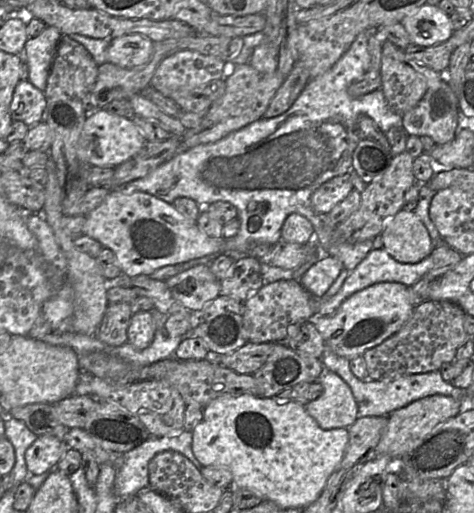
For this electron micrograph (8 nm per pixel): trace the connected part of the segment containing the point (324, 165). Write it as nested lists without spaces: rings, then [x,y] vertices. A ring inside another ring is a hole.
[[[364,30],[359,33],[349,49],[329,70],[309,79],[292,106],[283,114],[274,118],[262,117],[231,132],[219,141],[199,144],[180,152],[145,177],[133,180],[118,189],[122,189],[125,194],[146,192],[171,204],[178,197],[187,197],[193,199],[201,208],[216,201],[233,204],[237,208],[240,229],[235,236],[225,240],[224,253],[230,254],[234,259],[245,256],[243,252],[251,244],[278,242],[287,216],[291,213],[301,214],[312,223],[315,230],[314,243],[321,248],[322,256],[336,257],[342,262],[344,269],[352,271],[373,249],[373,239],[358,243],[330,244],[333,229],[323,223],[324,215],[314,212],[311,207],[311,196],[326,181],[353,170],[353,153],[360,141],[357,120],[361,115],[372,118],[384,134],[392,127],[403,124],[402,115],[389,108],[381,89],[359,97],[352,97],[348,93],[349,86],[370,70],[371,56],[368,43],[372,31],[375,30]]]

